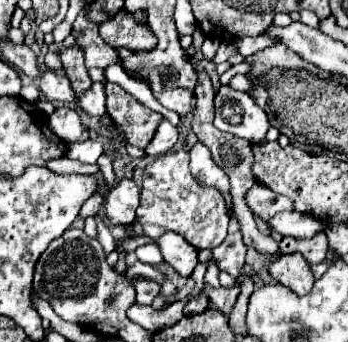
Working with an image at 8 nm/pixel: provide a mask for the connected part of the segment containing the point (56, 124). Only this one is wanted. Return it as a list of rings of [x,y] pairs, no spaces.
[[[57,108],[49,116],[49,128],[67,143],[83,142],[89,138],[89,130],[81,124],[81,118],[71,108]]]

